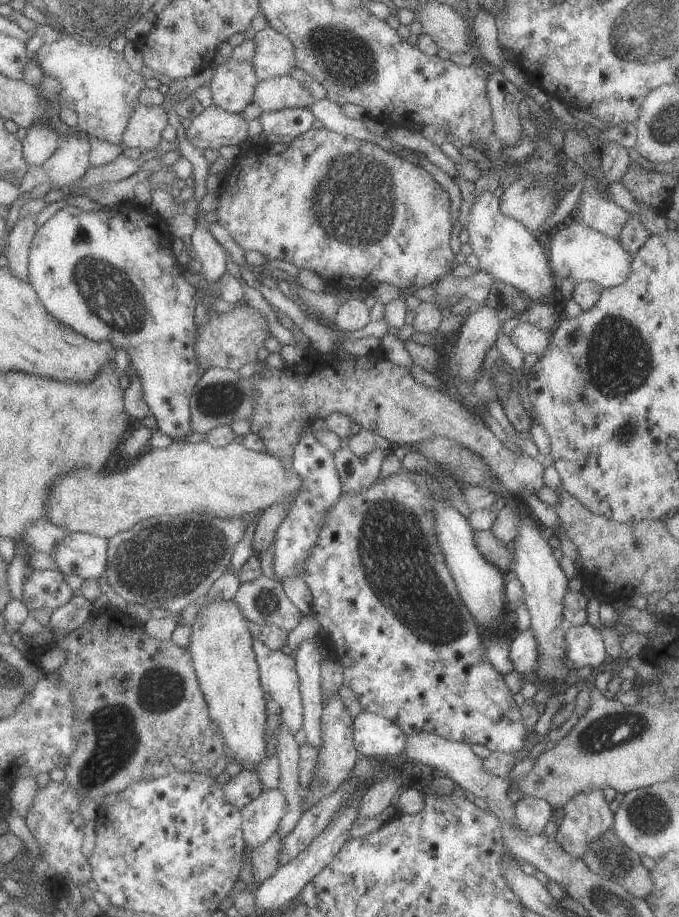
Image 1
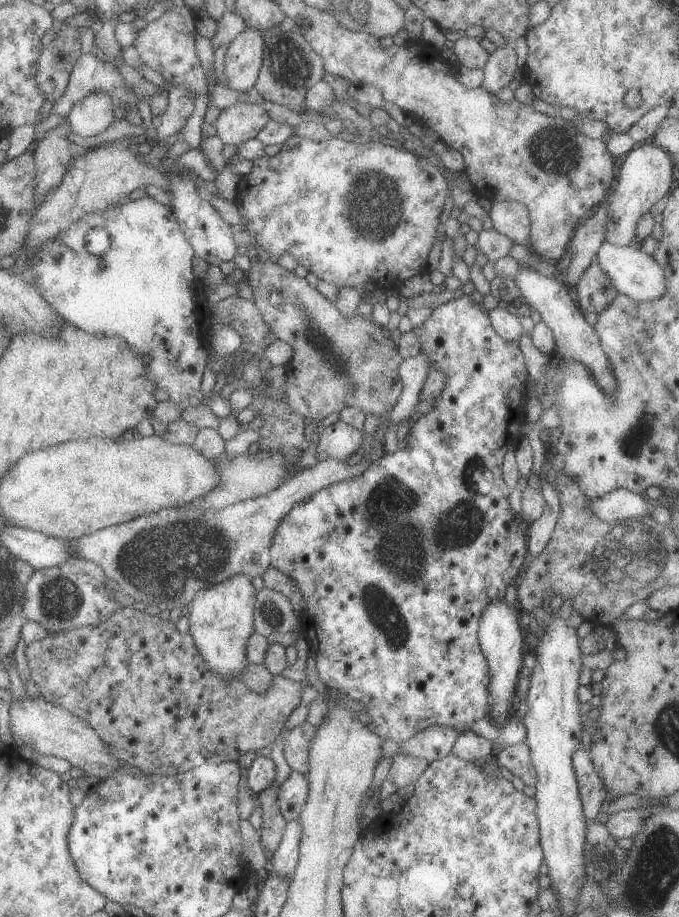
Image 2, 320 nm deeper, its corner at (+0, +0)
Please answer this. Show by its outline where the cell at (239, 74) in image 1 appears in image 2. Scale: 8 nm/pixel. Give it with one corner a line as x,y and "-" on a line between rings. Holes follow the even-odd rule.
247,27
240,32
226,47
224,60
224,74
227,80
227,88
237,90
240,96
254,86
258,72
262,64
262,52
265,40
261,39
261,31
256,28

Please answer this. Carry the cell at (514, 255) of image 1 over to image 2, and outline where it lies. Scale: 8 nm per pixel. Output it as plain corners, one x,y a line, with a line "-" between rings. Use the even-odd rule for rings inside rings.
522,263
513,279
520,290
520,296
525,298
525,302
531,309
537,310
540,320
550,328
556,344
553,358
571,359
583,364
590,372
597,388
605,394
612,395
616,389
616,380
608,356
601,348
594,327
583,319
583,314
575,303
572,291
568,290
563,283
541,275

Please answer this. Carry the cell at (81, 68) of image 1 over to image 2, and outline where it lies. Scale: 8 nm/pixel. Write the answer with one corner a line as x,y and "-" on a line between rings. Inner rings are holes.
90,52
87,54
81,53
69,73
68,83
63,94
52,103
50,114
53,117
59,115
63,119
67,118
67,114
73,104
81,100
84,96
87,96
90,92
104,92
110,96
114,108
115,120
124,118
128,112
127,106
135,106
139,100
124,87
122,76
113,65
109,64
109,62
97,60

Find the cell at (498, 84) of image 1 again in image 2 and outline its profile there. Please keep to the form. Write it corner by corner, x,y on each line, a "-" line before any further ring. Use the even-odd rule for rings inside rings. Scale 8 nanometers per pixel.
507,41
488,55
487,62
482,68
482,87
490,93
496,94
500,88
507,86
513,79
513,72
517,67
513,42

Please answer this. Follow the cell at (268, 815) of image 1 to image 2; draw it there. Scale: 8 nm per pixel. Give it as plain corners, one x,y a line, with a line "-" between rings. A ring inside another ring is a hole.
291,771
286,780
278,786
277,804
281,816
286,821
296,820
306,804
308,780
306,775

